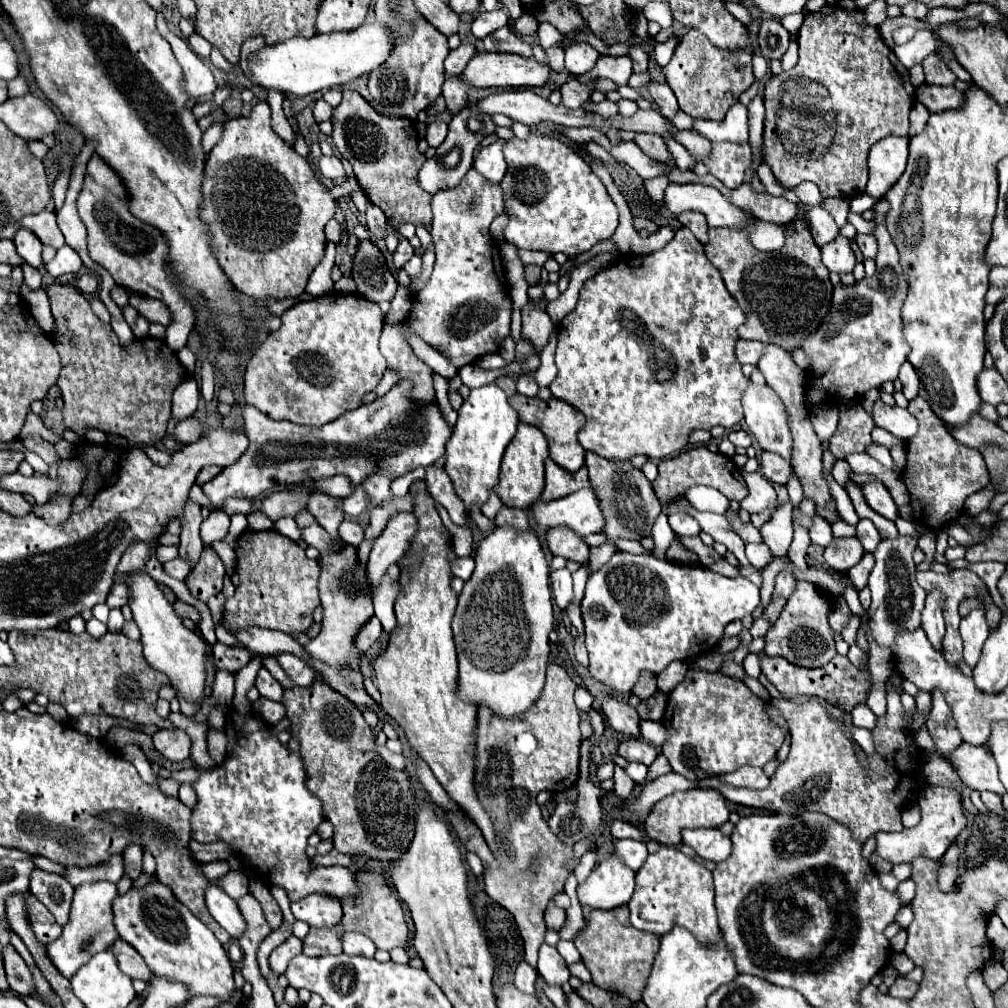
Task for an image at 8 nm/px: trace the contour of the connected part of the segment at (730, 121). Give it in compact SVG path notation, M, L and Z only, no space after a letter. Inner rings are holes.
M735 103L723 121L705 121L695 119L695 131L705 135L713 143L747 143L747 109L741 103Z

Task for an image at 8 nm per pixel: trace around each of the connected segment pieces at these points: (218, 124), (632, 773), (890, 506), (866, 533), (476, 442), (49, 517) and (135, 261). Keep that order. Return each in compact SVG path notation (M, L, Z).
M217 119L207 131L205 131L205 135L203 135L203 149L205 149L205 155L213 149L213 145L221 139L221 135L223 135L223 119Z
M630 762L624 770L635 783L641 783L647 776L648 767L642 763Z
M881 481L865 483L865 485L861 485L861 489L863 489L863 495L873 511L877 511L879 515L883 515L889 521L897 519L897 505L893 503L889 491L885 489L885 485Z
M861 519L857 523L857 539L861 541L861 545L865 547L865 551L875 551L877 543L881 541L875 525L869 519Z
M489 383L481 389L471 389L469 399L463 401L453 435L447 441L445 471L451 477L453 489L465 503L467 513L473 503L481 507L489 497L491 489L499 483L501 457L509 441L513 439L517 425L517 411L507 403L507 395L495 383Z
M57 495L55 501L51 501L51 513L49 513L49 501L43 507L35 507L35 515L39 515L49 525L61 525L71 515L71 499L65 495Z
M93 155L87 165L83 189L77 197L79 217L87 227L89 255L93 261L103 265L113 275L117 285L159 299L167 305L171 323L166 329L165 341L169 348L177 353L187 344L189 331L193 327L193 309L179 295L177 287L165 277L167 241L163 239L161 231L133 217L127 209L127 203L129 203L127 189L123 187L119 175L103 159Z

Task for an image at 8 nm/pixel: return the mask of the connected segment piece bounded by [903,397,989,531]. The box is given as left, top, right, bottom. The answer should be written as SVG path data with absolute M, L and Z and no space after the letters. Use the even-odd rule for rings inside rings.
M915 397L907 409L919 421L917 435L907 441L907 465L903 471L903 481L911 495L909 505L913 509L913 521L925 529L939 531L949 521L955 521L971 493L981 491L989 483L989 471L983 455L957 443L925 399Z

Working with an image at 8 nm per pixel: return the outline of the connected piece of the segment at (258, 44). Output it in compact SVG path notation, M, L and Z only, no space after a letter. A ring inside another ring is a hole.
M247 39L243 43L243 49L241 49L241 71L245 73L245 67L247 67L247 59L249 59L249 53L253 51L259 51L261 47L265 47L265 41L263 39Z

